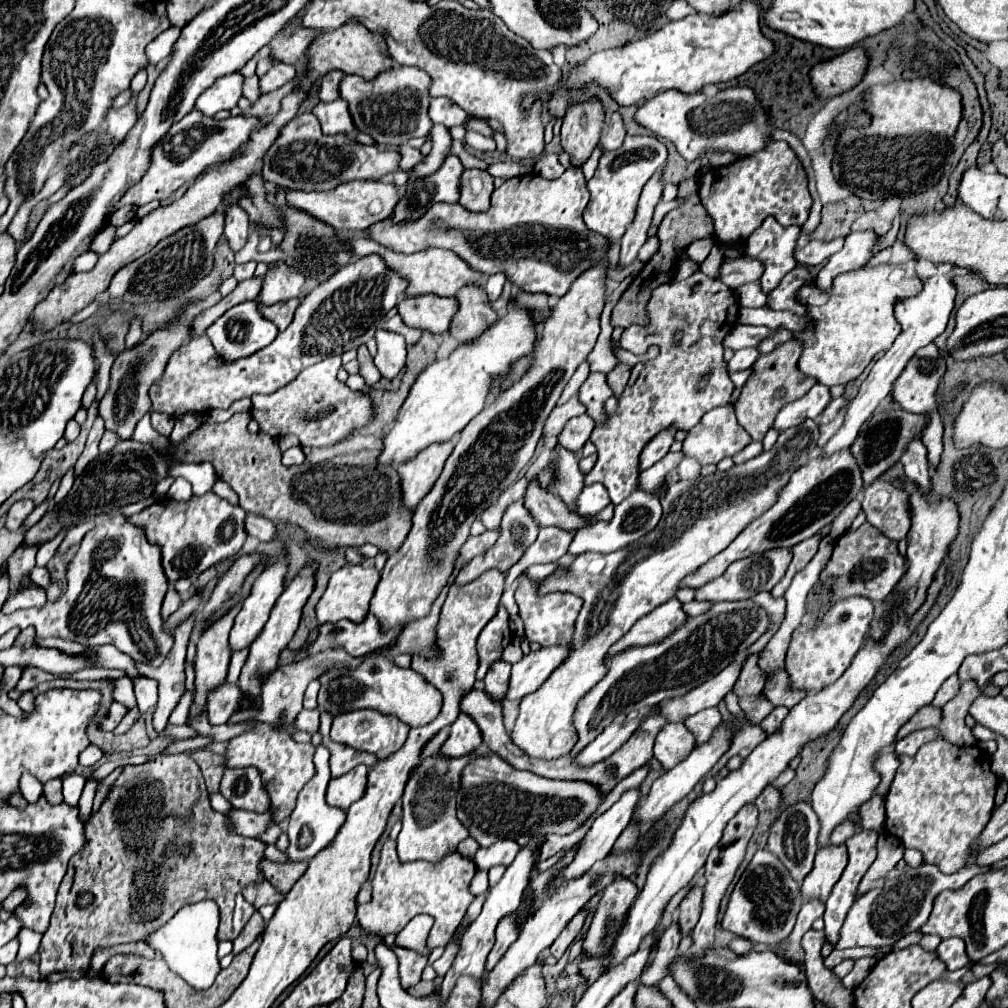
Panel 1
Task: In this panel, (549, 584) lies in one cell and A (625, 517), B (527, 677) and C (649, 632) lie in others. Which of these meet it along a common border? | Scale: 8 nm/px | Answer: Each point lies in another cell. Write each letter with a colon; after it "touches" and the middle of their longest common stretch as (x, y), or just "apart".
A: touches (632, 541)
B: touches (552, 673)
C: touches (633, 625)

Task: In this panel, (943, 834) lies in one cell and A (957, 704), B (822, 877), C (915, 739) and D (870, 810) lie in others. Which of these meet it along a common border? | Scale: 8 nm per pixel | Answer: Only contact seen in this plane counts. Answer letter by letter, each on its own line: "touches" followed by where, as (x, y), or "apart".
A: touches (959, 745)
B: apart
C: touches (917, 750)
D: touches (885, 814)

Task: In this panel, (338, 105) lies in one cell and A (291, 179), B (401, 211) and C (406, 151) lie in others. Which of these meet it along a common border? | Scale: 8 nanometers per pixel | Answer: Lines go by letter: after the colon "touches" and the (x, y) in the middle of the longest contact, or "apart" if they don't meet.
A: touches (323, 132)
B: apart
C: apart

